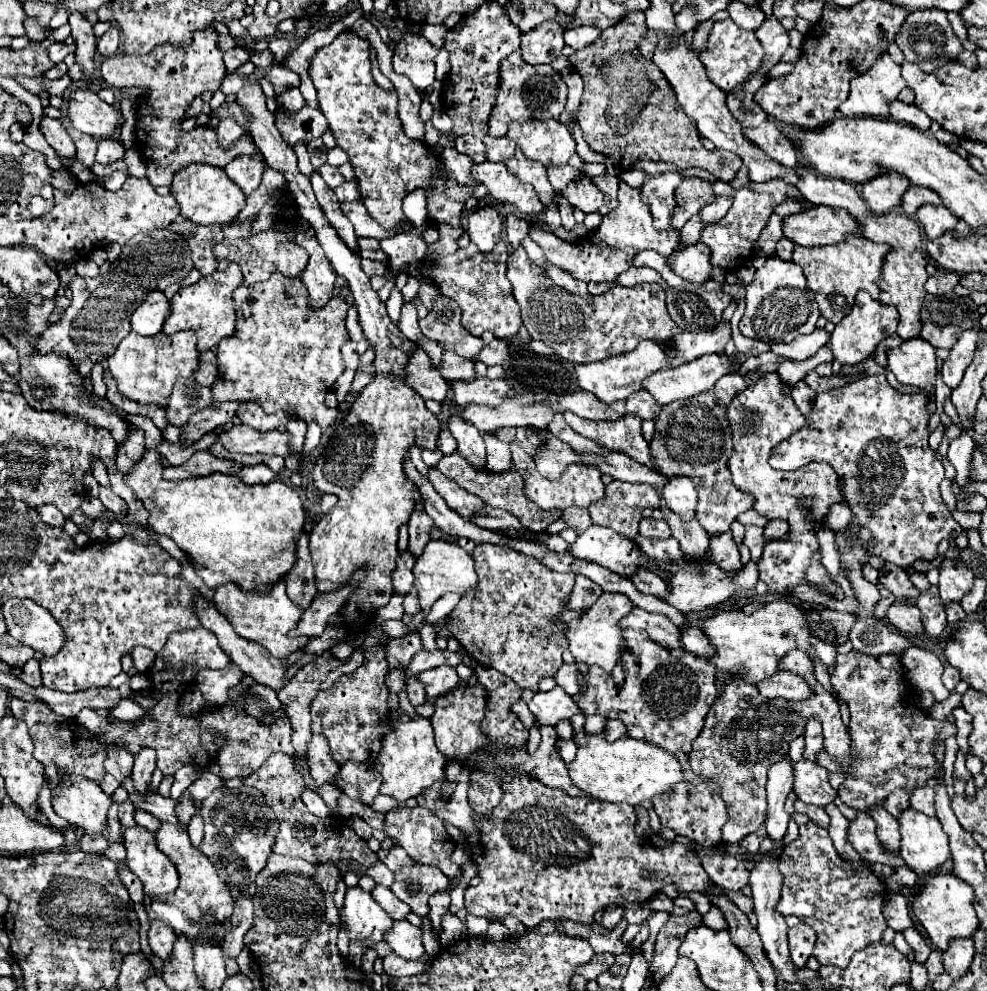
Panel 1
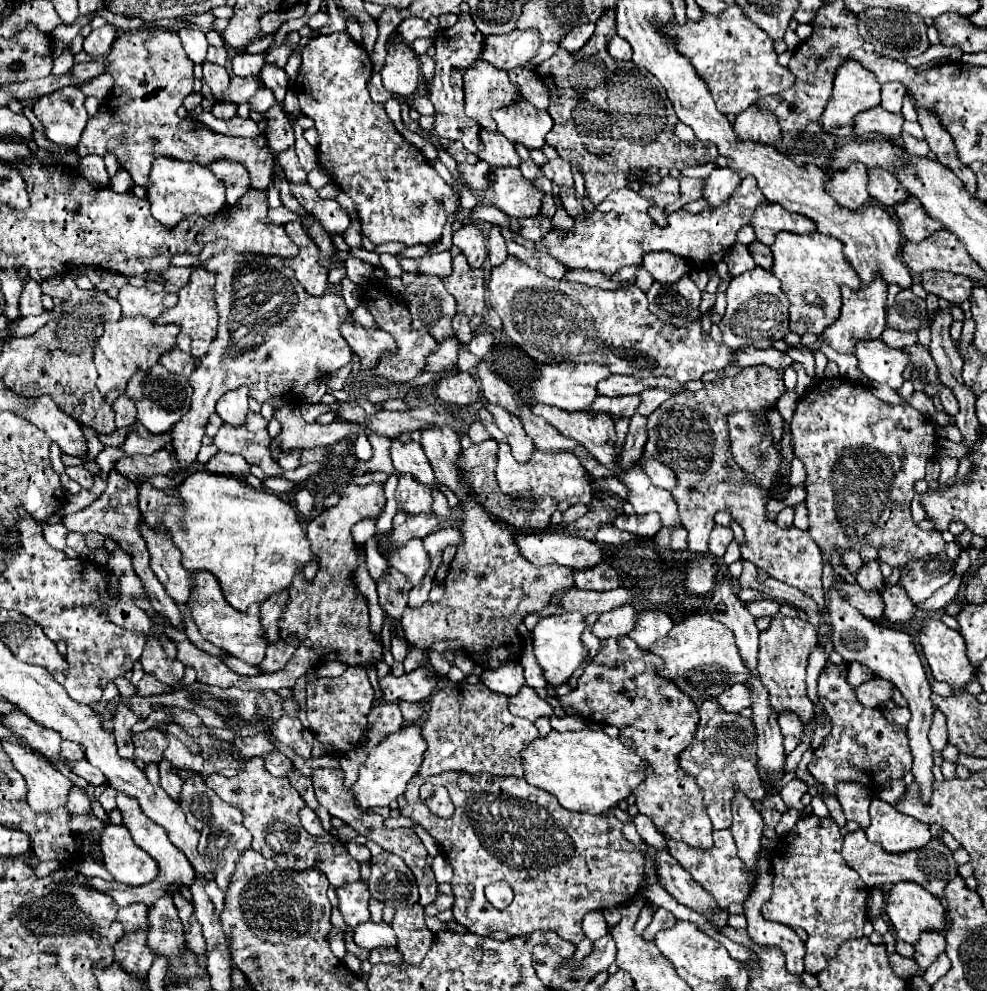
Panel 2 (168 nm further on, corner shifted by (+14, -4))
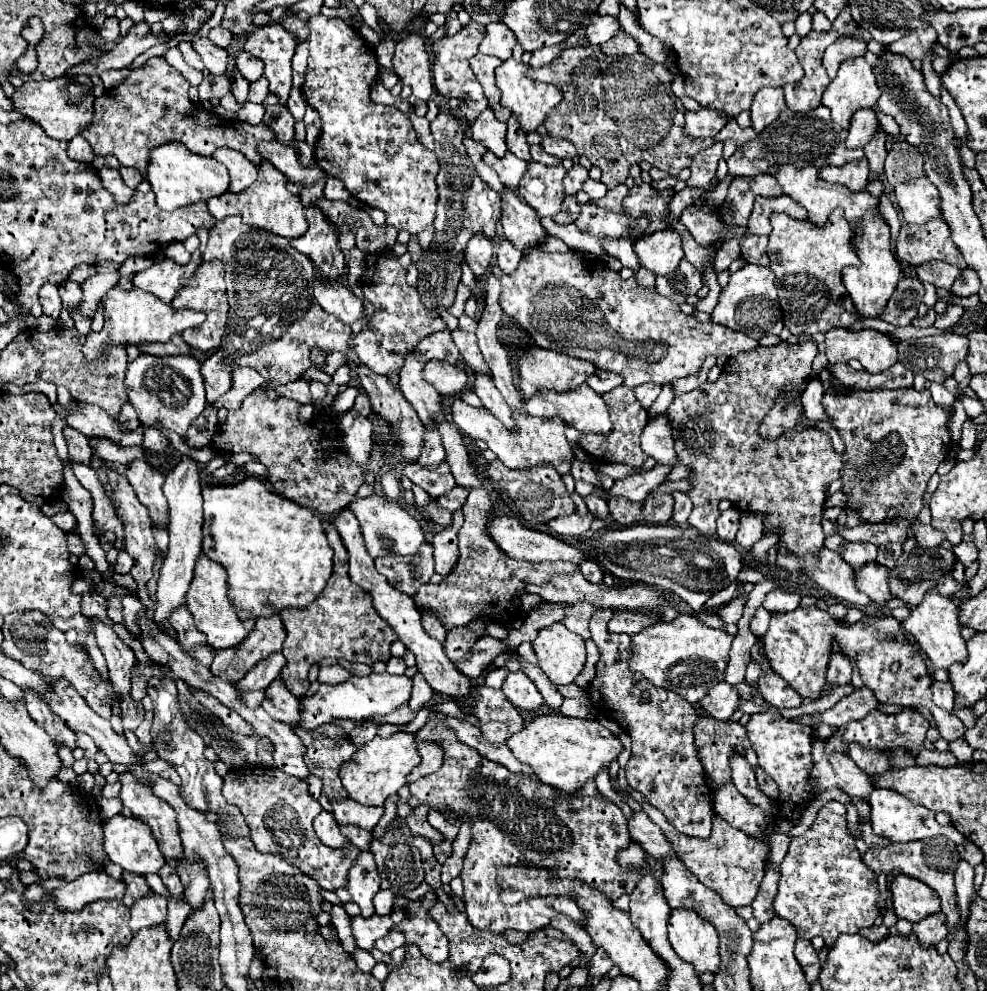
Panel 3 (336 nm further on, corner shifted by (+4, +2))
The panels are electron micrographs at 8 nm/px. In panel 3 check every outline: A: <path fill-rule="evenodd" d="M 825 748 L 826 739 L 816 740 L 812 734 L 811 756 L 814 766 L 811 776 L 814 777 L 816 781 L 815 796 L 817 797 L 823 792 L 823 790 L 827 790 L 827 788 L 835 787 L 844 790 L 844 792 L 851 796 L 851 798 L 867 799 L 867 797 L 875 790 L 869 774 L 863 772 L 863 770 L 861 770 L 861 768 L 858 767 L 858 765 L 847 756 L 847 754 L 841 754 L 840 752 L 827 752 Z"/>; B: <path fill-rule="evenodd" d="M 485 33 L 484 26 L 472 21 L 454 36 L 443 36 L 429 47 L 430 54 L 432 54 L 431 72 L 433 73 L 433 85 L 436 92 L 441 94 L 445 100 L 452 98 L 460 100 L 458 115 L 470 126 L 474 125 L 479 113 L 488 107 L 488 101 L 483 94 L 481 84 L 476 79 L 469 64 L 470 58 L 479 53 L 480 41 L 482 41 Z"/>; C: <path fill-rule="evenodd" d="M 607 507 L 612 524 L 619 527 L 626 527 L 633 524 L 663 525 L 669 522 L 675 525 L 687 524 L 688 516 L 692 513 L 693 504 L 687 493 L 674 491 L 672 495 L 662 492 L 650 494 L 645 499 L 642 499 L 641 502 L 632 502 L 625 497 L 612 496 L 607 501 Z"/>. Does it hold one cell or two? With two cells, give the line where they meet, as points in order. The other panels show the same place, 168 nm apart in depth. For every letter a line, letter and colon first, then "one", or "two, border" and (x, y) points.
A: one
B: one
C: two, border (671, 495), (673, 498), (671, 521)

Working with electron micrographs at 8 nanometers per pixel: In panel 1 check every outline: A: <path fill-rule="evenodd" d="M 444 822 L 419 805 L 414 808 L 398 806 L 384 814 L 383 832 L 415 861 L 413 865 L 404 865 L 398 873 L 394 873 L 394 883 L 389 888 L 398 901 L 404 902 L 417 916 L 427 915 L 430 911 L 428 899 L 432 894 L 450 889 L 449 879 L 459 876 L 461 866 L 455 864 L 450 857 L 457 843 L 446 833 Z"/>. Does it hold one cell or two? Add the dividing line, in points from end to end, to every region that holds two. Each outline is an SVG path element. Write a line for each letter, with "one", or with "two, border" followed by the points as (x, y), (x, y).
A: two, border (415, 862), (435, 865), (448, 879)

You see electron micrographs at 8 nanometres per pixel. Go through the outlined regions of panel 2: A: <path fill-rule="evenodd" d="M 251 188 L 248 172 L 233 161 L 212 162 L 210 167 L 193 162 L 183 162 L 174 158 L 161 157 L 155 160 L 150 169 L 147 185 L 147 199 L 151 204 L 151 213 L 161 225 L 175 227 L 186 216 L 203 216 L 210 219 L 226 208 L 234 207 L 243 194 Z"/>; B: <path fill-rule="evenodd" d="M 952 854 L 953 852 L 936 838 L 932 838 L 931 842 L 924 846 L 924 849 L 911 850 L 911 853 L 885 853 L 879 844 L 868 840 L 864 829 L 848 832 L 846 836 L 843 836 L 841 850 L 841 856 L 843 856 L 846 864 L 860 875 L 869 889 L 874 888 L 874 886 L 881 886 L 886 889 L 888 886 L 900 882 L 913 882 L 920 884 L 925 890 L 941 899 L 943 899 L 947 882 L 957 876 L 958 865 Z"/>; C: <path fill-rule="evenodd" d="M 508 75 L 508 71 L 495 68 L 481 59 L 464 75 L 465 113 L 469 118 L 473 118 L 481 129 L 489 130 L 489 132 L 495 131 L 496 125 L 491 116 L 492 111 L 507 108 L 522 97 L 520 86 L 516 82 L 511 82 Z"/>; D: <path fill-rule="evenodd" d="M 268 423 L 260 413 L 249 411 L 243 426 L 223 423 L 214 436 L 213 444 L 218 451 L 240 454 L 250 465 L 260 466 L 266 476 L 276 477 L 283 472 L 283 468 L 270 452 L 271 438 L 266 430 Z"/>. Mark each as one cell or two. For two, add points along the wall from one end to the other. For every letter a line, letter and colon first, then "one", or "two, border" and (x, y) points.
A: two, border (210, 167), (211, 172), (223, 184), (227, 207)
B: one
C: one
D: one

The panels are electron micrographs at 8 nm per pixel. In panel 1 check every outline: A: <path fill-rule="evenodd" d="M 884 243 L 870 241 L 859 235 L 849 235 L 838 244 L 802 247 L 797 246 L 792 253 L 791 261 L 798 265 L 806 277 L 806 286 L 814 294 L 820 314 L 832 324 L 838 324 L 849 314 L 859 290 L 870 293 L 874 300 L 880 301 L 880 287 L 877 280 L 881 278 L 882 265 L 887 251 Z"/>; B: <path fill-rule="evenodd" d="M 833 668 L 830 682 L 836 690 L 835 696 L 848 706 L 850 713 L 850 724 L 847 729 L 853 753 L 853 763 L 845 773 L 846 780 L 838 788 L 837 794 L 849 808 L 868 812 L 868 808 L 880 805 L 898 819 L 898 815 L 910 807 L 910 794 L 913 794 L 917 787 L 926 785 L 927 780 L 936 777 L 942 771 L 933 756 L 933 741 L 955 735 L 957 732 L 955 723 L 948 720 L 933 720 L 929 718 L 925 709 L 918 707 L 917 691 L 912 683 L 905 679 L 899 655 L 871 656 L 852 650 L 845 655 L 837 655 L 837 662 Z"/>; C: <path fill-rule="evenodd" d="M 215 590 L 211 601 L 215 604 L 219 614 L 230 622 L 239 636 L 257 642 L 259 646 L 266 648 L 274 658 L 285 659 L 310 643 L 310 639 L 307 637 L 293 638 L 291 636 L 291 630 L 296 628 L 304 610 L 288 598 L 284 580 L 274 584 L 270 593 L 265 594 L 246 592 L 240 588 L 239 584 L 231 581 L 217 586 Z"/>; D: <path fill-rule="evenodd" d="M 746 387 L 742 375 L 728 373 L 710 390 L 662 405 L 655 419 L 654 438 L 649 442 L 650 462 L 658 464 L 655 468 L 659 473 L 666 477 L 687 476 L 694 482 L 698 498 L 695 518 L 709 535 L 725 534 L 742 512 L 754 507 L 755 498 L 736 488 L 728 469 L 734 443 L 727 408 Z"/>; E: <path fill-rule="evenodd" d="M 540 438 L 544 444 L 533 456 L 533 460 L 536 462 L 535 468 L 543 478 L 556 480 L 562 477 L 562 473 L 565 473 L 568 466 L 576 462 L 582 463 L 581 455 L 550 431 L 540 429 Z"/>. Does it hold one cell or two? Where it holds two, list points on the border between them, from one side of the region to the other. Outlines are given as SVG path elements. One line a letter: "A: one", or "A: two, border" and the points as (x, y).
A: one
B: one
C: one
D: one
E: one

